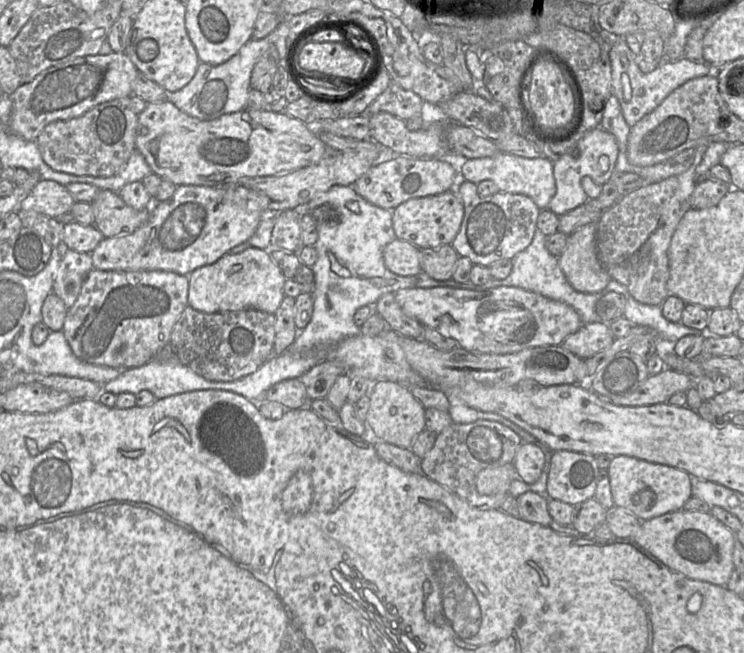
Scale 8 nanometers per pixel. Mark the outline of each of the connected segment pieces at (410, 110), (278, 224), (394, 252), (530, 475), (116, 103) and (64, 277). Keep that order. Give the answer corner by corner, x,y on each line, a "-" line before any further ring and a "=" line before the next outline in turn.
396,82
391,83
367,108
367,114
388,112
399,119
407,120
413,116
420,116
422,103
420,96
410,90
403,89
=
301,208
287,209
275,215
271,246
292,252
305,246
301,241
301,220
304,215
=
394,239
383,251
386,267
399,276
415,276
422,271
420,249
412,243
=
523,442
517,449
514,468
517,477
527,484
535,483
545,466
544,450
535,443
=
123,97
101,103
79,117
49,123
35,142
44,162
56,171
114,176
136,149
137,126
138,115
131,110
130,97
=
67,248
53,282
52,292
70,308
77,300
83,282
94,269
91,253

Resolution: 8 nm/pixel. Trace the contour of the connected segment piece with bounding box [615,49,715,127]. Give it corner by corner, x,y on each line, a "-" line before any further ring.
630,49
629,51
633,55
633,60
628,60
629,64
627,73
622,73
620,78
618,79
618,92
615,96
618,98
621,105
624,119
630,127
633,127
645,115
649,114
655,108
657,108
663,102
663,100
676,88
678,88
688,80
714,74
715,70
713,67
703,61
692,61
684,56
676,61
667,61
663,60
662,55
662,60
655,70
650,73
643,73
635,62
636,55

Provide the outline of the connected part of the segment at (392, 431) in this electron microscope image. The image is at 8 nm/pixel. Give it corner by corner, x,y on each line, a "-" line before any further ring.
377,381
372,383
369,390
370,405
366,423
384,442
410,448
416,437
425,427
425,408
413,396
410,389
392,381

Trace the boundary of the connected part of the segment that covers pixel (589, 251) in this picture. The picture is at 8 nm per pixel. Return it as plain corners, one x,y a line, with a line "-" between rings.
588,223
568,236
566,247
559,256
559,265
570,285
579,292
597,293
612,280
601,266
596,252
597,223

